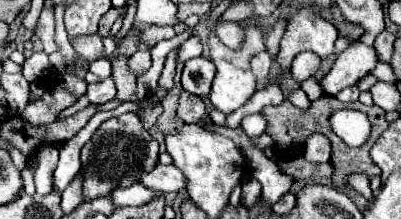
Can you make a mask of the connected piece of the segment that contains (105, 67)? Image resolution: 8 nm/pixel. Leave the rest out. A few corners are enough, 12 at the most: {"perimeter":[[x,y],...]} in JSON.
{"perimeter":[[102,58],[90,63],[90,71],[101,79],[112,75],[112,65]]}

